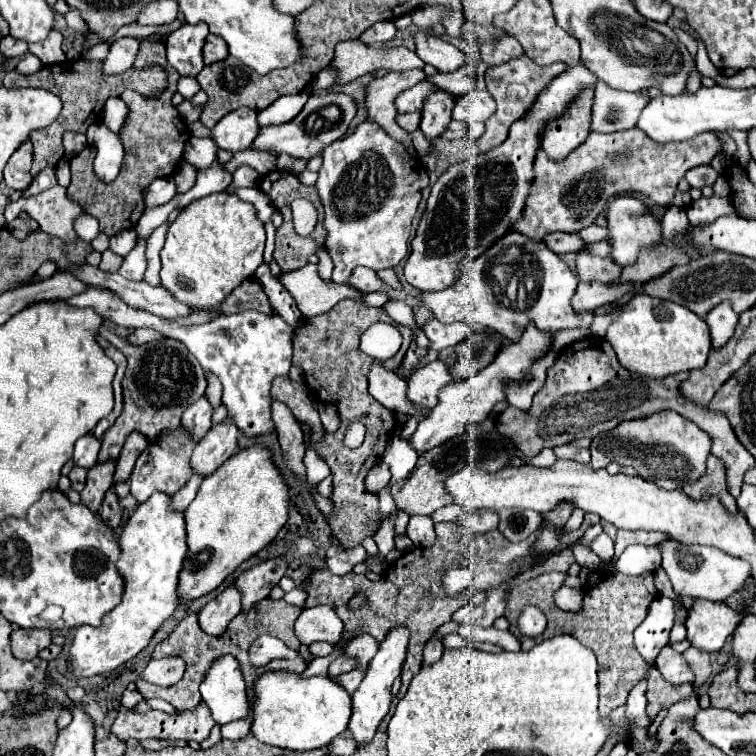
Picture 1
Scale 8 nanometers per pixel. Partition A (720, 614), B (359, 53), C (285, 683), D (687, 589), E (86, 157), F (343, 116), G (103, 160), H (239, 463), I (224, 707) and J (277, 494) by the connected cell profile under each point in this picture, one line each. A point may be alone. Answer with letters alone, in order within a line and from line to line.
A
B
C
D
E
F
G
H J
I

